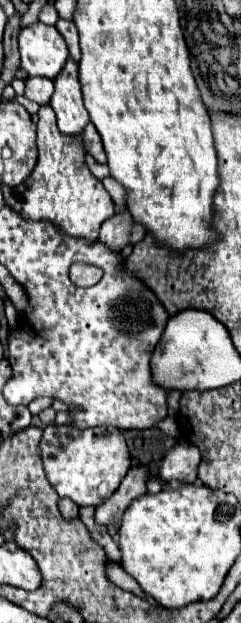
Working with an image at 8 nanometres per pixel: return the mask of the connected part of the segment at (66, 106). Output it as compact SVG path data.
M68 57L64 69L54 79L56 91L52 95L52 109L58 117L58 129L64 135L80 135L86 127L88 111L82 103L82 91L78 83L78 63Z

